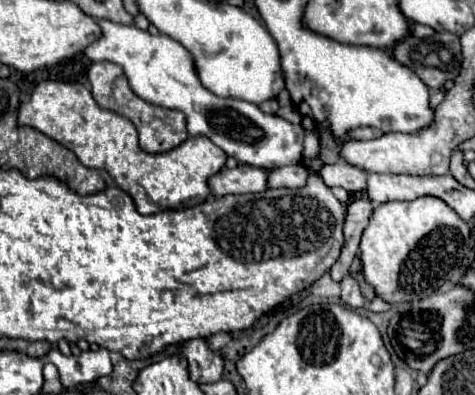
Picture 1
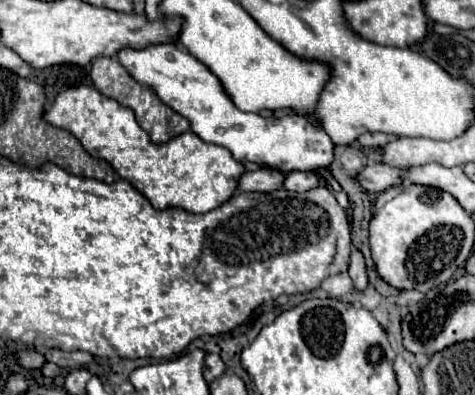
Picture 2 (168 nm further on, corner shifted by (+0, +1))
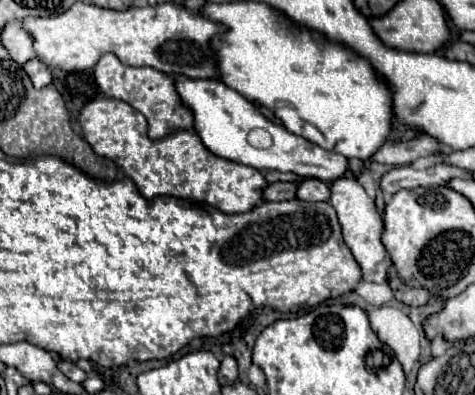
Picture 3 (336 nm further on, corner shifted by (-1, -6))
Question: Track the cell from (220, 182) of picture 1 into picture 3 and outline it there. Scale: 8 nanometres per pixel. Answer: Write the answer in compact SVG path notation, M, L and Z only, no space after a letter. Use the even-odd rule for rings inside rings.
M276 182L270 184L264 192L264 200L294 200L298 186L292 182Z

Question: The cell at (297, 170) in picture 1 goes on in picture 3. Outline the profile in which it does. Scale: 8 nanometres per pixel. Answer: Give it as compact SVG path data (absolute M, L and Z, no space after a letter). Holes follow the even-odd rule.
M306 178L298 186L298 200L304 202L326 202L330 198L330 188L318 178Z

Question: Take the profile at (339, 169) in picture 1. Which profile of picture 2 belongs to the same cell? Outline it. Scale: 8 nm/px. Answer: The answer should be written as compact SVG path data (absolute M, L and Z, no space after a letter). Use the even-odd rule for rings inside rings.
M369 163L361 173L357 173L355 181L363 187L367 193L381 193L387 187L393 187L399 183L401 171L395 167L389 167L385 163Z

